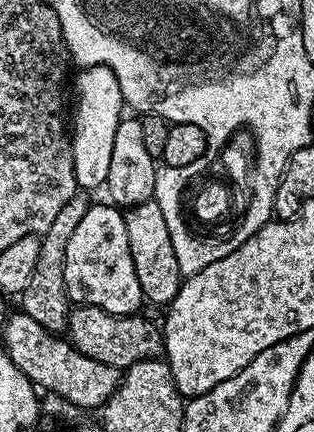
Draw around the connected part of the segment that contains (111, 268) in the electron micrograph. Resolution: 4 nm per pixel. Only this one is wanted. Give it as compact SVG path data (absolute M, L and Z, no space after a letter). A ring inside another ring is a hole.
M94 202L83 213L83 221L79 221L67 244L67 261L63 265L65 288L74 304L98 307L116 315L132 315L142 310L143 296L139 277L135 277L135 261L131 261L127 225L116 206L105 203Z

